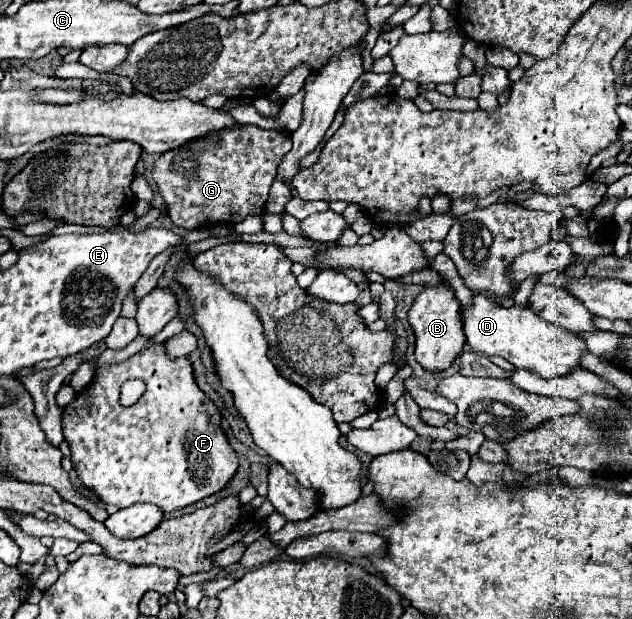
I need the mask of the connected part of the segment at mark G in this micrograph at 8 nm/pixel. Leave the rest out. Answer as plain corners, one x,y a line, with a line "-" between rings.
239,125
239,129
217,129
205,137
187,141
179,149
163,153
155,163
153,179
165,199
165,207
175,225
197,229
207,223
237,223
251,213
265,211
277,167
289,149
291,137
285,131
265,133
259,131
257,125

